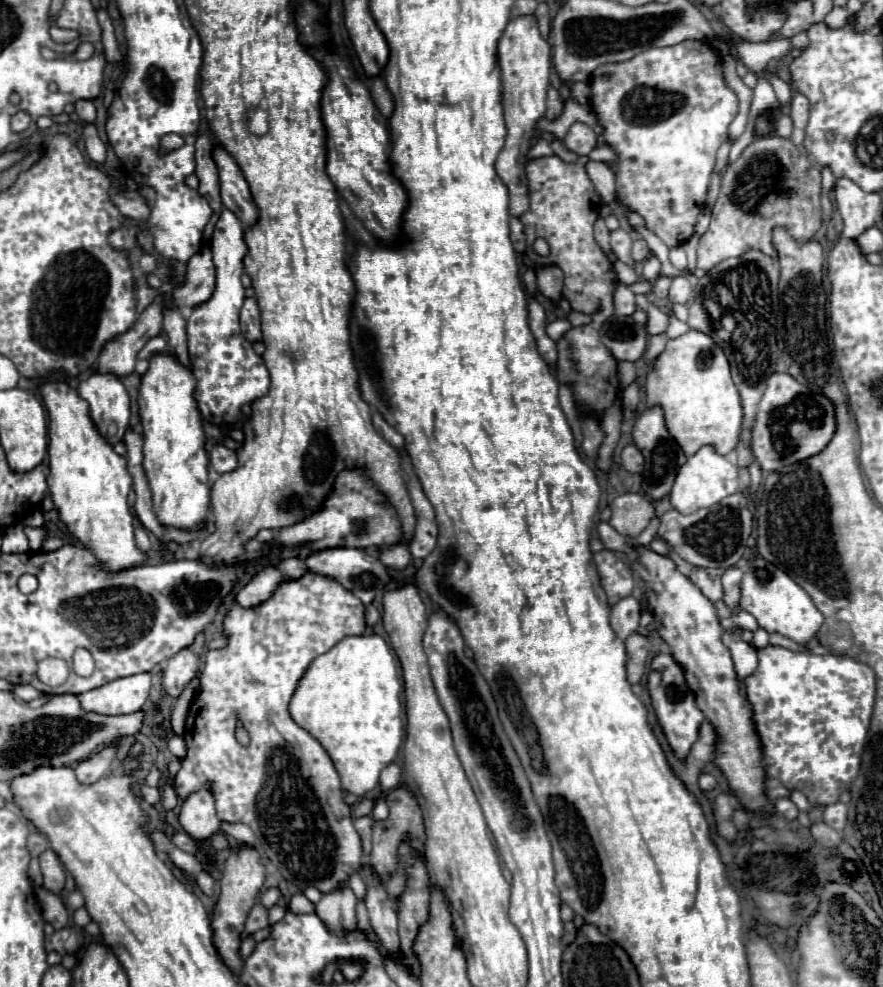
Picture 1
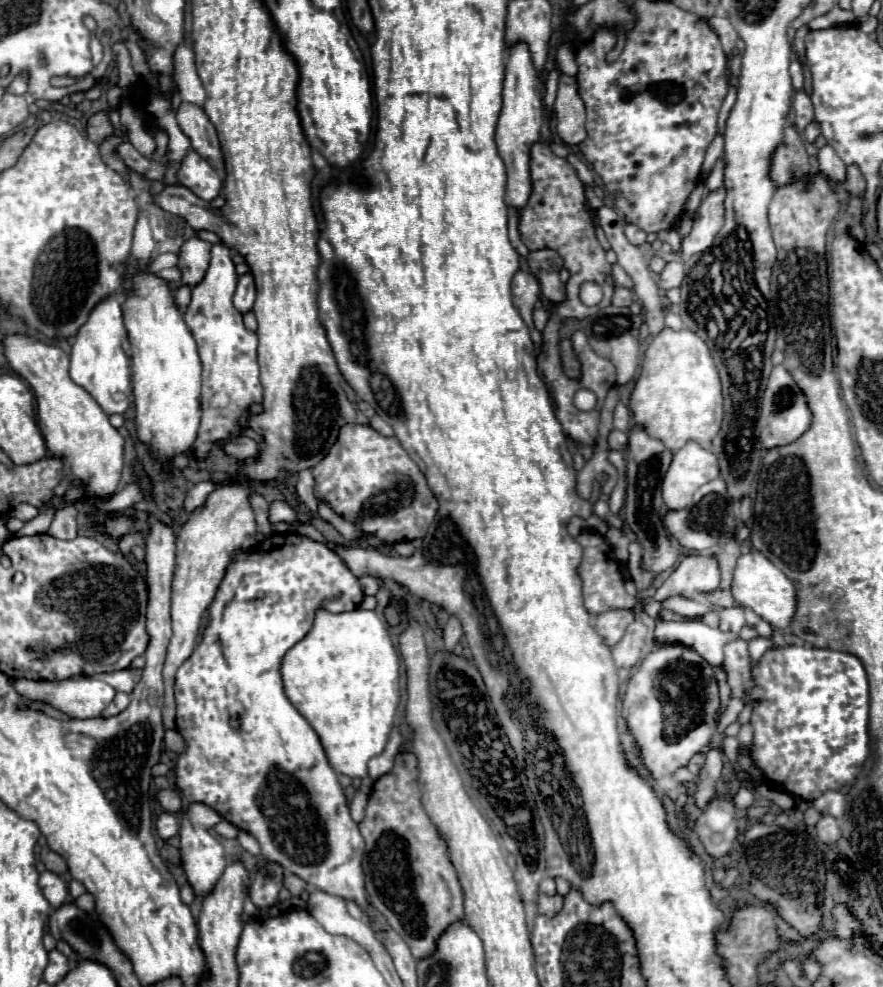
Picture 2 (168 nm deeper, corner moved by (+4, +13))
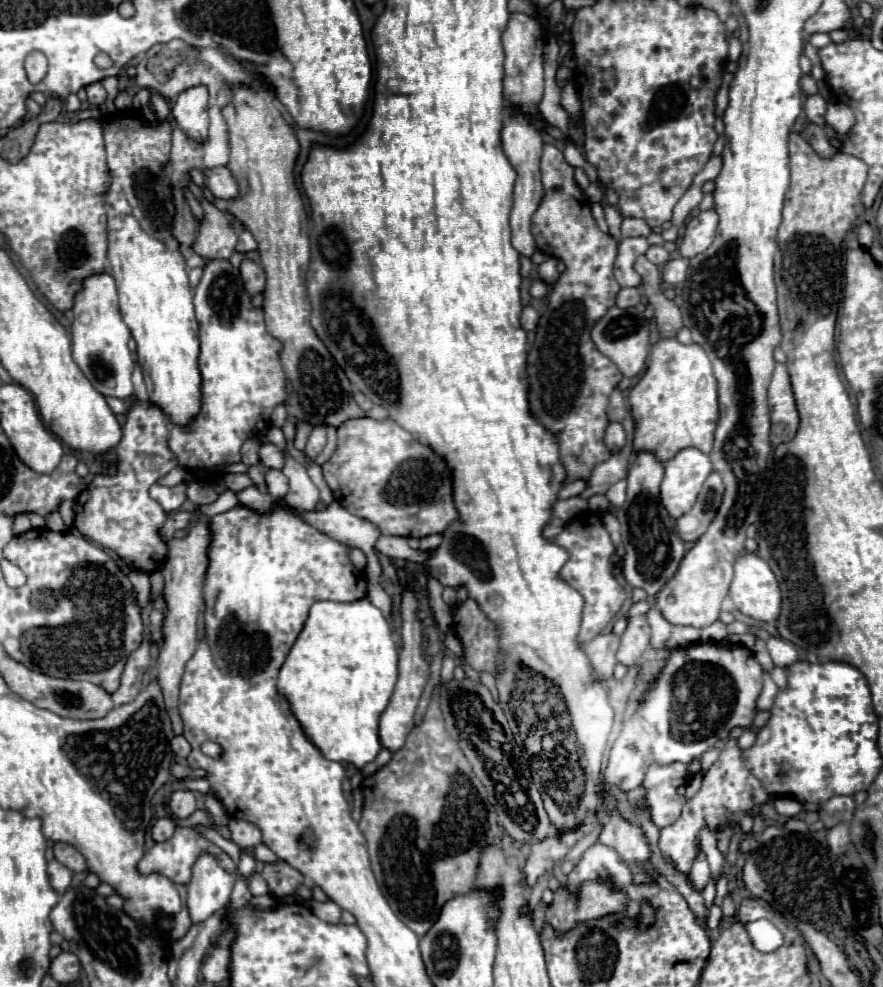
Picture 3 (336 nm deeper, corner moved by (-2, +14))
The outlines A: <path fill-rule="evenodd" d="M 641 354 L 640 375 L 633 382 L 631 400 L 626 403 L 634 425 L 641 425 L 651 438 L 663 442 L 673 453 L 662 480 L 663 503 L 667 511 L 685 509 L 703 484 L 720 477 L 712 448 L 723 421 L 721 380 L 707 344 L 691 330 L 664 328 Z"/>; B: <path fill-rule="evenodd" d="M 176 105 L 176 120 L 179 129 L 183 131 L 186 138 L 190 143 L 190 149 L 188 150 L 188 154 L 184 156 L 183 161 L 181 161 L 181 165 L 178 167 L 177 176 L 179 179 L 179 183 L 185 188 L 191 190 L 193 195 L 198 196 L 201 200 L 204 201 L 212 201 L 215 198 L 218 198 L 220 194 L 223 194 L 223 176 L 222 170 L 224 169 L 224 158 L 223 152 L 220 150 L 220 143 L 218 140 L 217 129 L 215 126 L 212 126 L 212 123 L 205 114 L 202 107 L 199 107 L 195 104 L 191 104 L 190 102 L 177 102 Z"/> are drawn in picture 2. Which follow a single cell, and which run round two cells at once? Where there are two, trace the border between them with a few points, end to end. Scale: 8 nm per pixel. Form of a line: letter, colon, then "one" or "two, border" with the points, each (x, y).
A: two, border (709, 450), (692, 440), (673, 453)
B: two, border (191, 148), (213, 166), (221, 170)

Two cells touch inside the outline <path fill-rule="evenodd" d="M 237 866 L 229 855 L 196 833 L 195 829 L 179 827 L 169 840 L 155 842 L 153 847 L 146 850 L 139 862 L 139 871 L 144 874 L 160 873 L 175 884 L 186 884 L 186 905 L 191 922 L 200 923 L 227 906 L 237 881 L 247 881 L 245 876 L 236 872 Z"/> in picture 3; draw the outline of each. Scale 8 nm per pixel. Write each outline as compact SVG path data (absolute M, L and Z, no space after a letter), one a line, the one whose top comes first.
M191 827L176 828L175 834L169 840L155 842L153 847L146 850L145 855L141 858L139 871L144 874L160 873L175 884L188 884L188 881L191 880L193 864L195 864L195 860L199 858L199 855L204 852L213 853L213 856L217 857L224 869L229 872L236 872L238 864L235 864L229 858L229 855L226 855L217 845L209 842L208 839L204 839L200 836L200 833L196 833L195 829Z
M201 853L193 864L191 880L186 884L186 905L191 922L206 921L227 906L237 881L247 879L238 872L224 869L213 853Z

